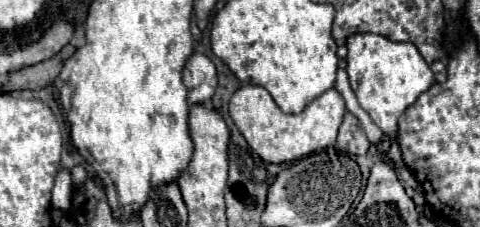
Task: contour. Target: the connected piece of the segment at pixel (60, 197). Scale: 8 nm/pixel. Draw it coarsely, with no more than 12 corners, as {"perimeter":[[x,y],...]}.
{"perimeter":[[59,167],[53,187],[53,207],[69,209],[71,173]]}

